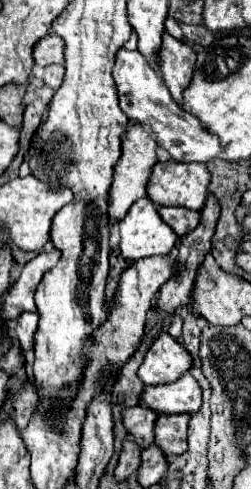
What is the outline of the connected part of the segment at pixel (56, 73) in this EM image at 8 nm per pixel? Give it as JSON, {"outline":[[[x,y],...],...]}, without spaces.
{"outline":[[[47,66],[45,72],[43,72],[43,82],[57,90],[61,86],[61,80],[63,80],[63,74],[65,74],[65,68],[63,66]]]}

